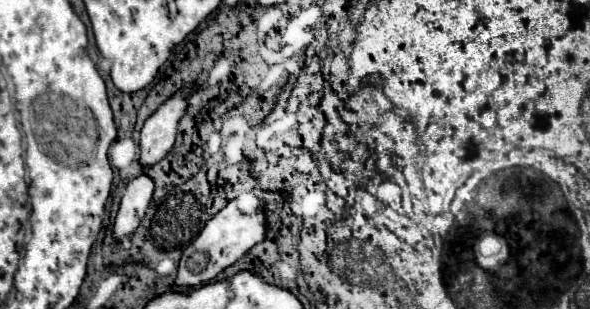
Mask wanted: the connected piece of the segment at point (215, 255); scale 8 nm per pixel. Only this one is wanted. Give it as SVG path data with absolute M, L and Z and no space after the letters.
M229 201L205 225L205 229L199 233L199 237L195 241L191 241L191 245L183 251L181 261L179 261L179 269L177 269L177 277L175 277L175 285L177 287L197 287L197 285L203 285L205 281L215 279L223 269L237 263L253 245L261 243L263 239L265 239L265 213L263 213L263 207L259 207L259 211L253 213L253 215L241 215L237 211L235 201Z

